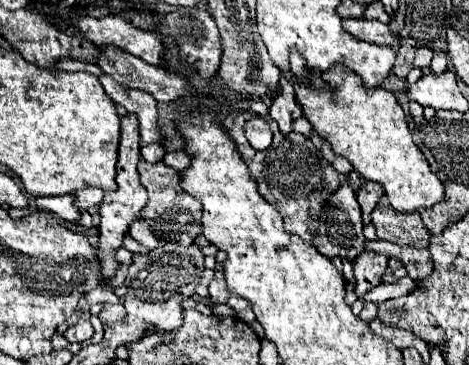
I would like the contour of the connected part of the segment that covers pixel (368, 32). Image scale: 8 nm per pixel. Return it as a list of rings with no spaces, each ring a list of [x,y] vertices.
[[[349,18],[343,20],[343,28],[353,34],[355,38],[363,42],[373,42],[377,46],[391,46],[395,52],[399,50],[401,38],[397,34],[391,34],[387,24],[381,24],[377,20],[365,20],[365,18]]]

